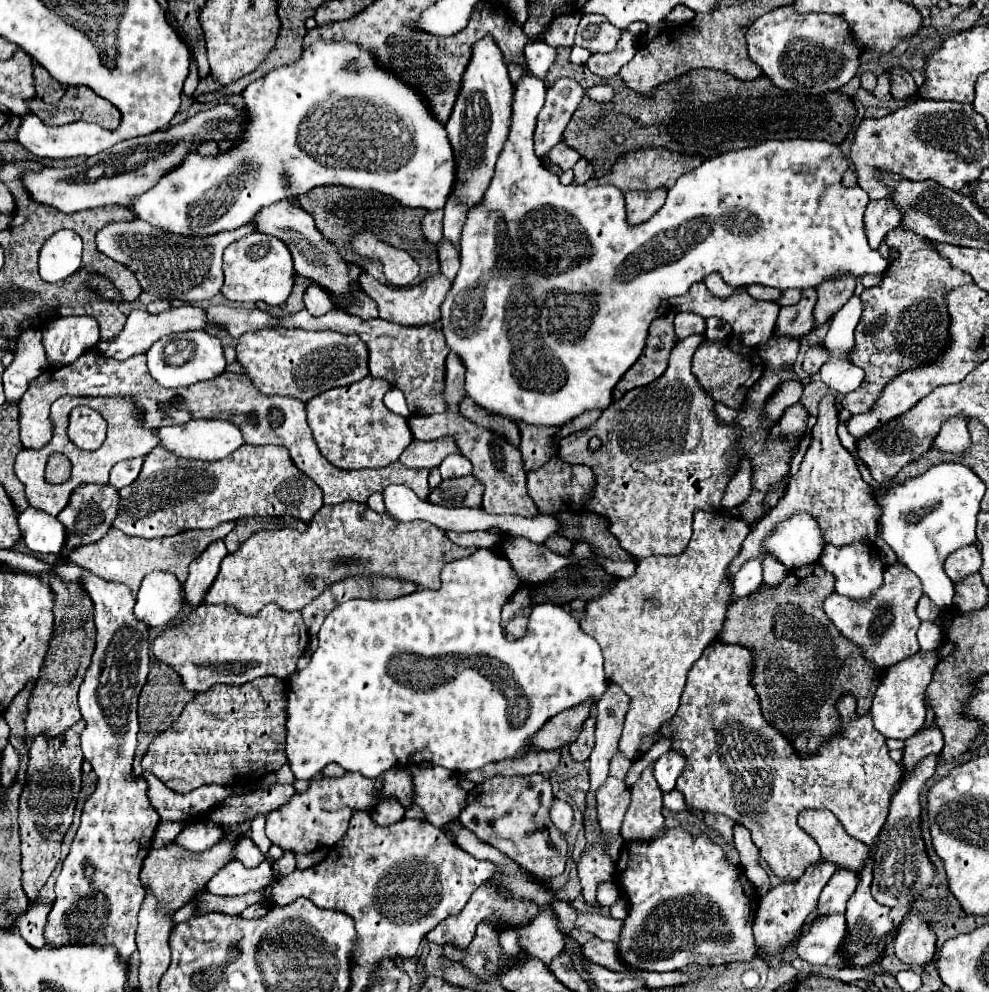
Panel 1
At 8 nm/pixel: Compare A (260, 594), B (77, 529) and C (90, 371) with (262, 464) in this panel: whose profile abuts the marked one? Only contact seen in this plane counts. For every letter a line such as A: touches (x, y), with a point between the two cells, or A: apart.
A: touches (315, 514)
B: touches (117, 509)
C: touches (294, 463)

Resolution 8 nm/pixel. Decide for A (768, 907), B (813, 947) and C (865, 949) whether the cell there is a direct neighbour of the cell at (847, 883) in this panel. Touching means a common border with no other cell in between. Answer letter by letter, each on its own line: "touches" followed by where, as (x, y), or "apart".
A: touches (823, 887)
B: touches (830, 914)
C: touches (852, 894)

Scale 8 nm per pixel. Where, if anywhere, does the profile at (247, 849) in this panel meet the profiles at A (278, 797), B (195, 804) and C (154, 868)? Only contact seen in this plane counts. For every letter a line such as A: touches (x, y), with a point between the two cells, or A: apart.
A: apart
B: apart
C: touches (233, 847)

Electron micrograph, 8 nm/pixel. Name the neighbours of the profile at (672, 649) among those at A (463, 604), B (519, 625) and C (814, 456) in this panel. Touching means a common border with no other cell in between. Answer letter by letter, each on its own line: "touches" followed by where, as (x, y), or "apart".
A: touches (599, 648)
B: apart
C: touches (734, 556)

